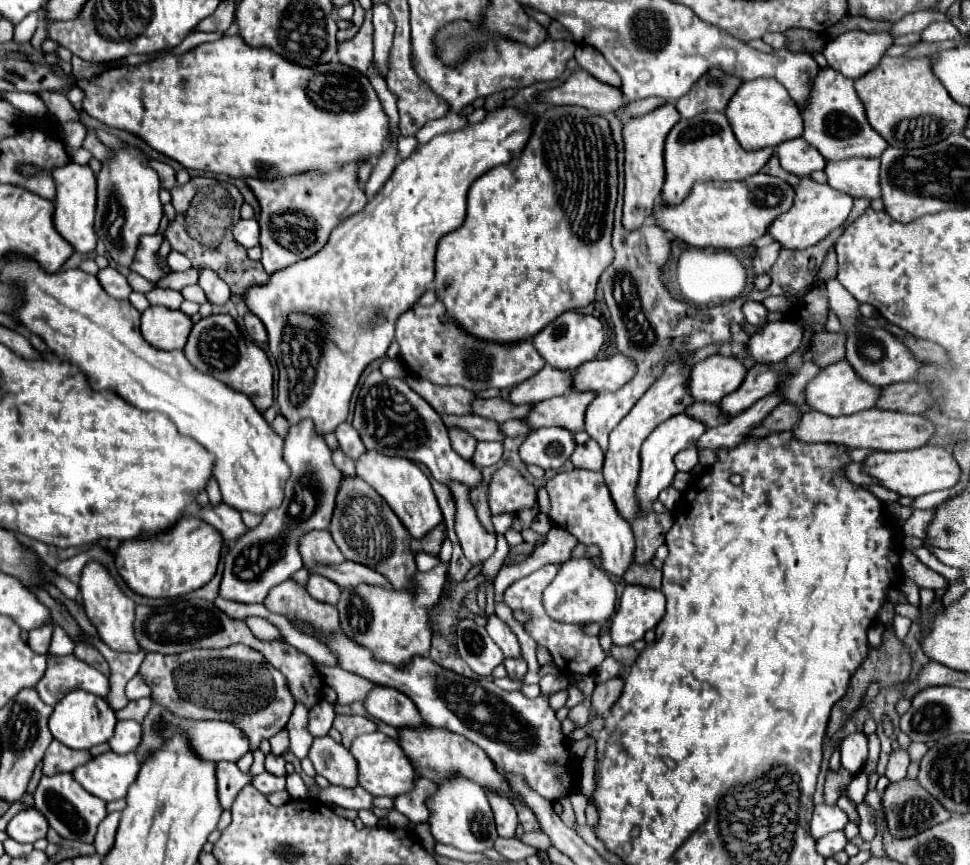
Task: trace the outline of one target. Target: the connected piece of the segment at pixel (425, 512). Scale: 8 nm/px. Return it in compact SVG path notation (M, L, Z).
M369 449L357 459L355 469L357 469L357 475L365 479L389 503L389 507L397 513L397 517L405 523L405 527L413 537L419 539L425 533L429 533L435 527L435 523L441 523L443 515L439 509L439 503L435 499L435 493L431 489L427 475L419 469L417 463L405 457L387 457L375 449Z

